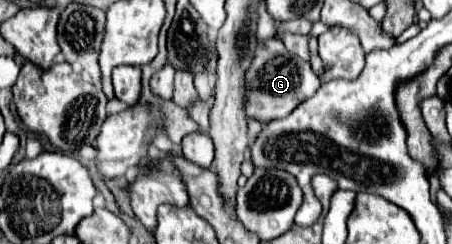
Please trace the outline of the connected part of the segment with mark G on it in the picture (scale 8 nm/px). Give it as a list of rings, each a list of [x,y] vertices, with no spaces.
[[[268,39],[264,45],[256,47],[256,57],[252,61],[252,69],[248,69],[248,117],[258,119],[260,123],[268,123],[272,119],[282,119],[304,99],[312,97],[320,87],[318,75],[312,71],[310,63],[302,61],[294,53],[290,53],[280,39]]]

